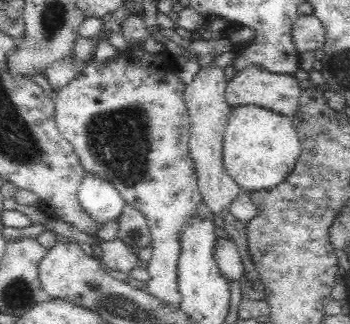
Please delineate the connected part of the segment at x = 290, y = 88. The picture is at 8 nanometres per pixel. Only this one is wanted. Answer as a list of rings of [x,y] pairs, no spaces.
[[[251,65],[236,72],[234,78],[226,86],[225,96],[231,108],[239,105],[260,105],[280,115],[293,118],[299,108],[301,91],[299,81],[293,75],[275,74],[267,69]]]

